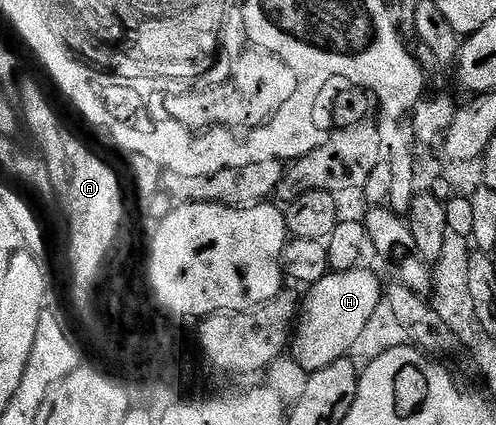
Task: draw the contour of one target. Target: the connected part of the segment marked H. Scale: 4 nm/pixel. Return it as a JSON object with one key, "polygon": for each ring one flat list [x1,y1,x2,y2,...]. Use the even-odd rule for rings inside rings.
{"polygon":[[358,266,353,270,328,272,309,287,309,296,303,297,290,341,290,356,307,374,319,371,336,360,347,357,355,349,368,321,384,299,384,285,382,286,379,278,372,271,362,269,363,267]]}

